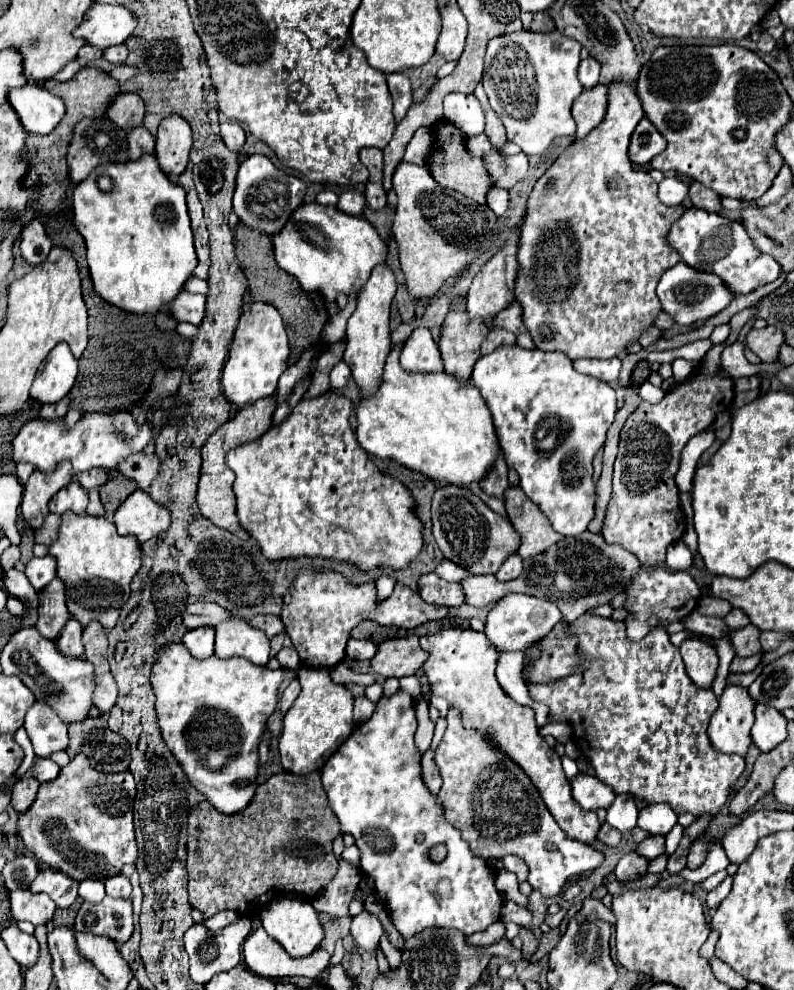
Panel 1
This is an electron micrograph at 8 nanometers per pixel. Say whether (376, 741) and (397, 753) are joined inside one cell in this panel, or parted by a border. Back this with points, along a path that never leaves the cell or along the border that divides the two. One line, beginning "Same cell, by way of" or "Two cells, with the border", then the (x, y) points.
Same cell, by way of (385, 752)

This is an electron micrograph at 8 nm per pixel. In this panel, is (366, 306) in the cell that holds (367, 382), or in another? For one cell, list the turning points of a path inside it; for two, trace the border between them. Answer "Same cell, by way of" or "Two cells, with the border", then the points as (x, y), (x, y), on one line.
Same cell, by way of (369, 370)

